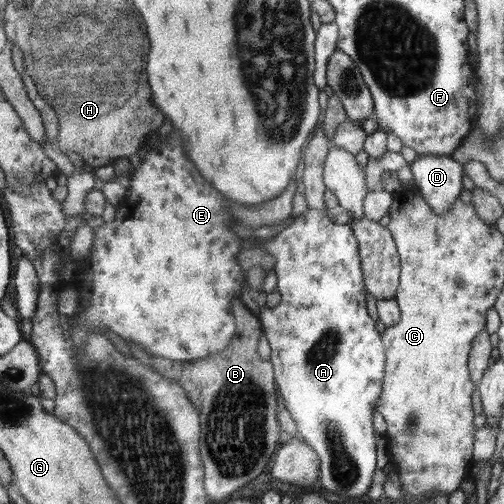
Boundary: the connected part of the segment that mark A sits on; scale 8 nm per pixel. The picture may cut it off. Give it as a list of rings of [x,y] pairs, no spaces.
[[[309,208],[299,215],[294,216],[290,225],[283,228],[279,233],[269,240],[265,240],[263,248],[272,254],[275,260],[274,274],[276,275],[276,289],[280,294],[280,301],[273,307],[262,306],[259,310],[259,320],[261,323],[262,334],[265,335],[271,358],[273,380],[279,397],[283,401],[285,410],[289,418],[295,421],[298,437],[304,440],[315,454],[318,456],[319,476],[321,486],[342,497],[355,497],[366,494],[367,489],[371,488],[374,480],[378,480],[375,471],[375,443],[373,439],[373,422],[371,416],[373,409],[377,405],[377,399],[381,392],[381,379],[383,379],[383,365],[385,365],[385,352],[379,340],[380,333],[375,329],[371,317],[367,315],[365,309],[365,292],[362,270],[360,269],[360,256],[358,255],[357,241],[353,236],[351,227],[347,224],[338,224],[328,217],[324,210],[313,210]]]

